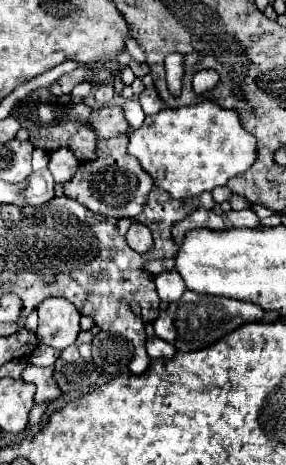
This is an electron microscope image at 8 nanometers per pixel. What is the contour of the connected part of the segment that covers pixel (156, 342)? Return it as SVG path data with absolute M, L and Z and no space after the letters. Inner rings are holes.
M151 336L147 338L147 354L151 358L171 358L175 354L175 348L171 348L171 344L167 344L165 340Z

